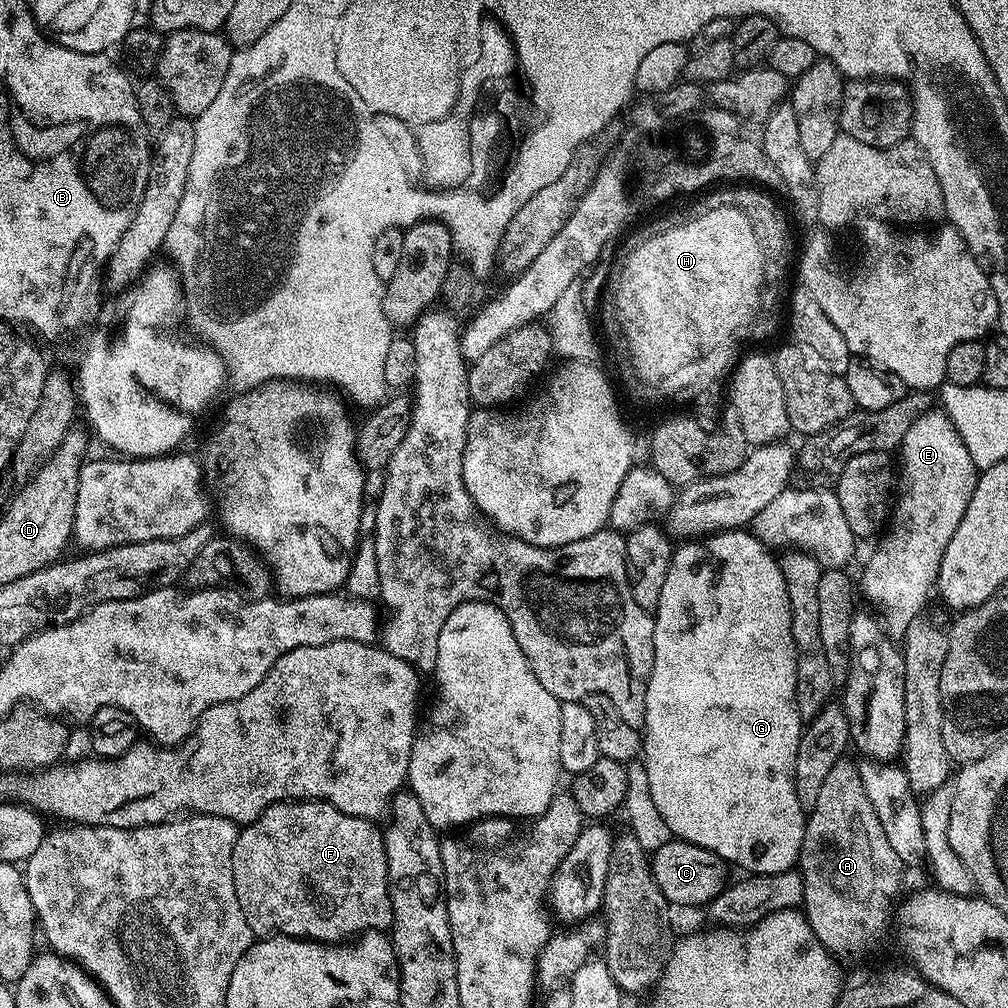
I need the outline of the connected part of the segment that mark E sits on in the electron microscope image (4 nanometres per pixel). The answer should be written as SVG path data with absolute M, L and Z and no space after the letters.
M943 410L922 413L910 430L906 430L906 438L902 438L898 455L898 495L890 513L890 527L879 537L880 545L865 562L860 580L858 576L858 584L864 587L865 598L873 604L869 605L878 613L889 636L900 642L906 634L906 626L910 626L918 613L925 611L929 603L928 595L933 595L938 570L942 566L942 554L946 554L946 546L950 546L950 538L954 538L954 530L958 530L958 522L962 522L966 506L970 506L970 498L974 498L978 469L954 422L950 422Z

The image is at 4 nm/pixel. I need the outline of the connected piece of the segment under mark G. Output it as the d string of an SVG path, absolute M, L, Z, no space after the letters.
M733 530L731 532L713 532L710 536L688 538L684 544L675 549L670 562L670 570L666 570L666 583L662 586L662 594L658 598L658 606L654 609L654 662L650 670L650 682L646 686L646 722L642 729L642 763L646 770L646 782L650 782L650 795L654 798L654 806L658 806L658 814L662 814L666 826L670 826L673 837L677 840L685 840L694 846L702 846L724 859L724 863L733 869L741 868L741 873L753 876L769 876L770 874L782 874L791 872L797 867L798 854L802 850L802 838L804 837L804 821L806 809L796 803L796 791L794 790L794 762L798 758L798 742L802 731L802 721L796 705L796 651L794 650L794 638L790 634L790 598L786 594L786 582L782 578L780 561L770 551L768 545L762 543L757 536L753 536L748 530Z

